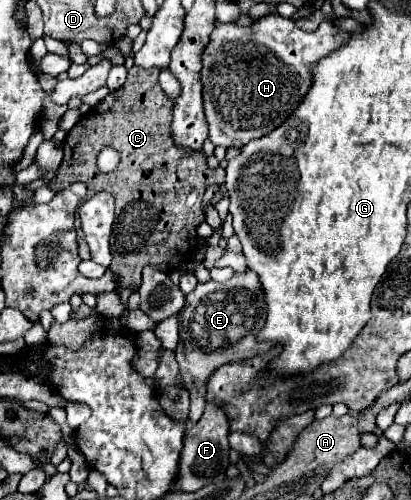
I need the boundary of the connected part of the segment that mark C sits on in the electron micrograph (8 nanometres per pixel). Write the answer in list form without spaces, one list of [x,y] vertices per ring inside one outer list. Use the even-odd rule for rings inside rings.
[[[133,66],[125,84],[111,92],[95,112],[77,122],[63,142],[63,164],[49,184],[59,192],[73,182],[83,182],[88,197],[101,190],[115,196],[117,222],[113,230],[113,264],[109,268],[117,274],[121,288],[137,288],[141,284],[141,270],[147,264],[163,272],[173,272],[193,256],[197,248],[195,228],[205,220],[201,212],[203,194],[209,186],[221,186],[225,182],[225,170],[209,168],[203,150],[185,154],[181,146],[175,146],[169,134],[173,104],[157,82],[159,72],[159,68],[141,70]],[[103,146],[111,146],[121,154],[121,162],[111,174],[103,174],[97,168],[97,156]],[[183,236],[191,240],[189,250],[181,250],[175,240]]]

